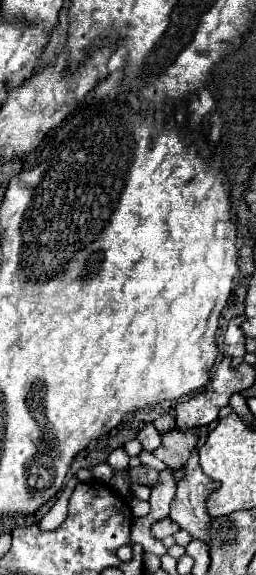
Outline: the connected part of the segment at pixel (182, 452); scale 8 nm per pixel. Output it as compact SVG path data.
M170 430L162 434L162 444L154 450L154 456L162 460L168 468L180 470L188 460L190 450L196 446L196 440L198 440L196 430L186 430L186 432Z

